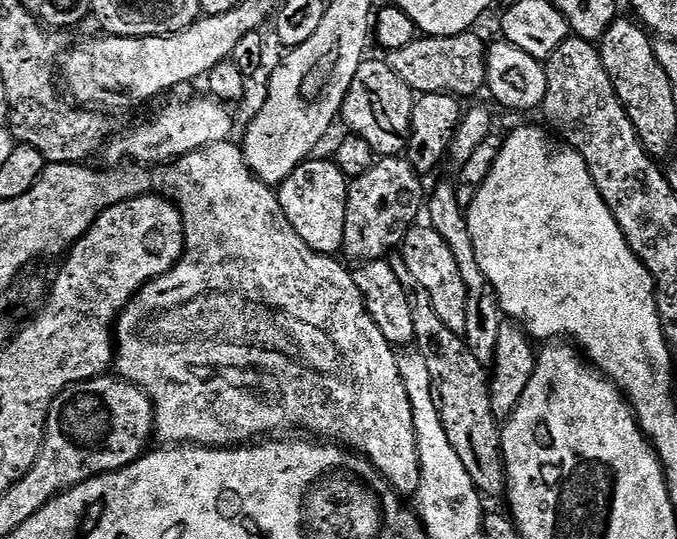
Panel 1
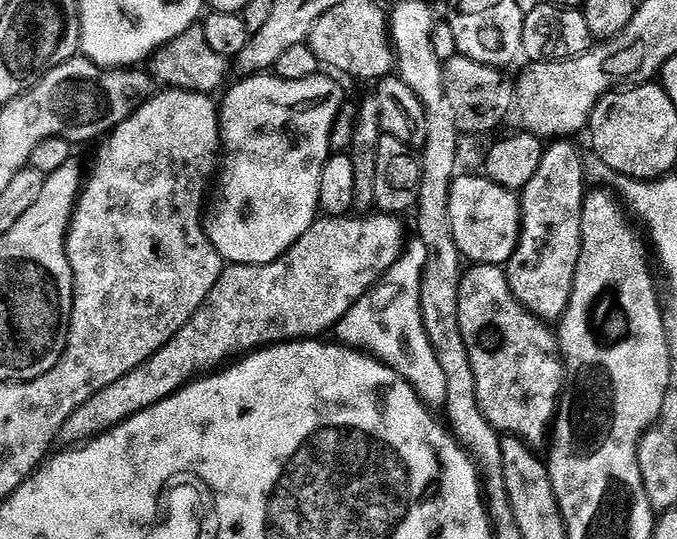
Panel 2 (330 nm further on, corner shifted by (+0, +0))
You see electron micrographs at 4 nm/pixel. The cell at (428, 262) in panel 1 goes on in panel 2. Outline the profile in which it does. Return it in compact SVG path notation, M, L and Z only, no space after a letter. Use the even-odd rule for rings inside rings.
M472 264L469 269L456 288L458 326L470 354L478 406L497 432L517 436L529 446L543 445L564 384L557 337L547 323L531 316L517 302L501 265Z

